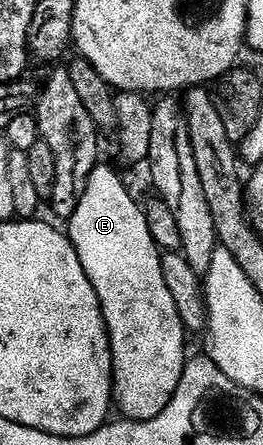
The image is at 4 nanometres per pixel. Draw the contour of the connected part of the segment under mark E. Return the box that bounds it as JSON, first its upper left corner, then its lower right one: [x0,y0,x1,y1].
[69,163,189,422]

